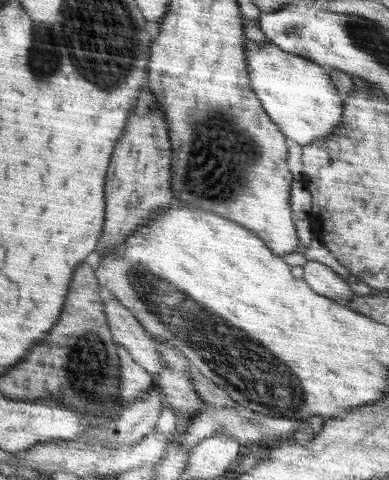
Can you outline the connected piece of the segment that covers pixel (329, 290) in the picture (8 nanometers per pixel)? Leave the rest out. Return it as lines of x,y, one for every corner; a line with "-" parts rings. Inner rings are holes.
308,260
302,266
302,270
304,270
303,279
318,294
333,298
342,304
348,304
348,301
354,297
355,293
349,284
334,273
330,267
318,261

